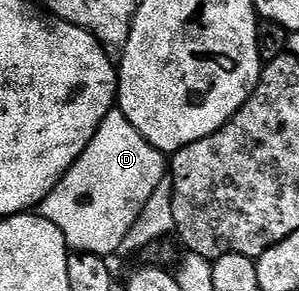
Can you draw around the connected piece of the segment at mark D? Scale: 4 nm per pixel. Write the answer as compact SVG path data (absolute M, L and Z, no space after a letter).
M113 110L101 122L101 126L95 132L95 137L77 158L75 165L60 178L57 187L43 199L37 212L38 215L44 216L46 220L53 222L53 226L57 226L61 230L61 234L67 240L68 249L76 252L92 252L107 258L110 257L110 252L118 253L122 249L125 234L129 234L129 230L137 222L145 202L149 202L153 190L157 190L157 186L164 178L164 153L158 152L123 117L122 112Z

